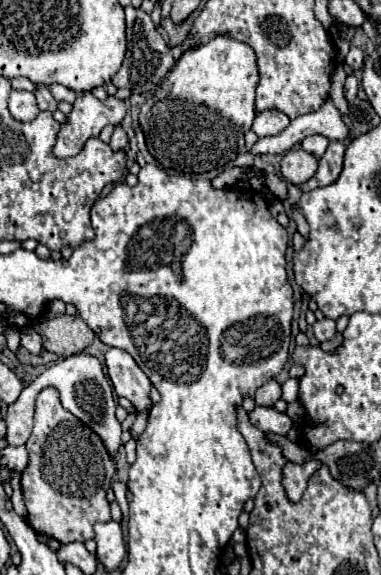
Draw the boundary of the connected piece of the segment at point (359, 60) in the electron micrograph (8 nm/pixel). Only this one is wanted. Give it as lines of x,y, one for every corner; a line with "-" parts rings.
350,46
350,52
346,56
346,64
352,68
352,70
360,70
362,64
364,64
364,54
360,48
356,46

